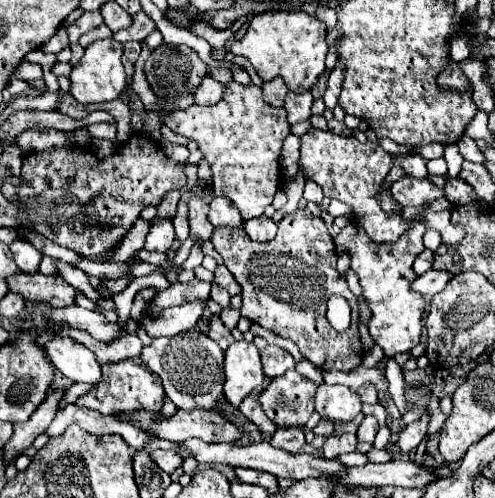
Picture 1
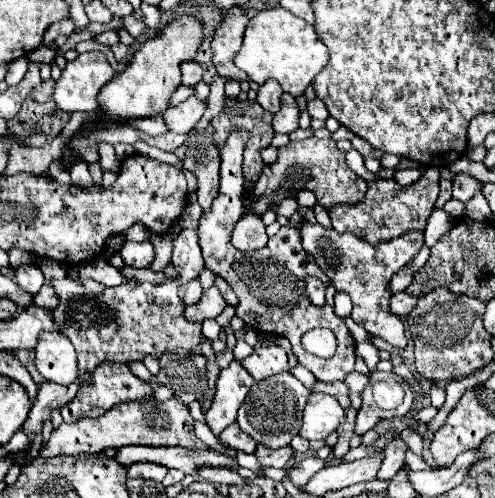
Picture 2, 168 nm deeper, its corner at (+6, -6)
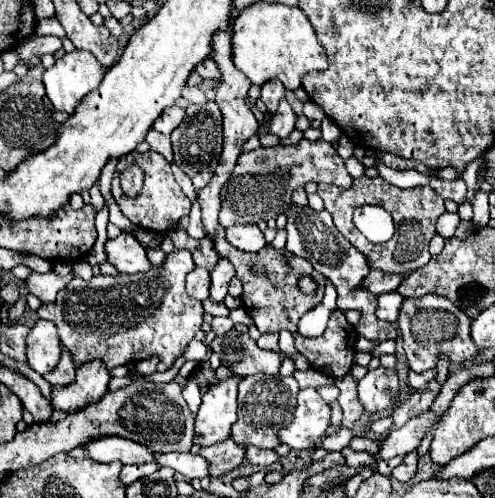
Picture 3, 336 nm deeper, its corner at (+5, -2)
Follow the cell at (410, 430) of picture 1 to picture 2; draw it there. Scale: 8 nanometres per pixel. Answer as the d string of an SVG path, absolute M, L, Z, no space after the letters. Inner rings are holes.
M397 436L387 448L385 448L385 460L383 466L377 474L377 480L391 480L395 476L395 472L399 472L399 468L403 466L403 454L405 454L407 446L401 442L401 438Z

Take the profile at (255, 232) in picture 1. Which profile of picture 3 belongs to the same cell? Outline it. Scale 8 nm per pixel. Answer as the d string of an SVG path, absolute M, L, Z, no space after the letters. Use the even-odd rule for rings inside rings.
M236 224L226 228L226 240L244 252L258 252L260 248L266 246L264 234L256 224Z

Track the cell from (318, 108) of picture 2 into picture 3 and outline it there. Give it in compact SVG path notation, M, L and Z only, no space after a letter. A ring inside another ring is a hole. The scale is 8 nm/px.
M306 100L306 102L304 102L304 116L306 116L308 120L324 120L324 118L326 118L324 110L322 110L316 102L312 102L312 100Z

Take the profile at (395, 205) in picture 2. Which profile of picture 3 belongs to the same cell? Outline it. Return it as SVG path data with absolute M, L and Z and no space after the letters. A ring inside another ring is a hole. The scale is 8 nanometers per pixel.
M362 176L362 178L354 180L354 188L350 188L350 190L342 190L332 184L318 184L318 194L324 200L324 208L332 214L334 226L350 240L350 244L354 244L358 248L358 252L362 252L368 258L368 264L372 268L378 268L388 274L410 274L412 270L424 266L430 260L428 242L436 234L434 224L436 224L438 216L444 212L444 200L430 186L416 186L416 188L404 190L404 188L398 188L398 186L382 180L380 176L375 178ZM362 204L382 206L384 210L388 210L392 214L394 226L396 226L392 240L388 240L384 244L372 244L366 238L360 238L360 230L352 222L352 212Z

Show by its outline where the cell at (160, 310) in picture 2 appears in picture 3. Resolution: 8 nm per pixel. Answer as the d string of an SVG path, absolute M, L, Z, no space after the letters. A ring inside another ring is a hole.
M174 248L174 252L166 256L162 268L150 268L144 274L118 274L116 278L94 276L90 282L74 278L62 288L62 292L58 292L58 300L42 304L38 308L38 316L44 320L52 320L58 326L60 340L64 348L72 354L76 368L96 358L104 360L108 368L114 368L120 364L134 364L152 356L158 356L162 362L168 360L168 366L172 366L202 326L202 302L194 298L190 300L184 290L186 274L194 268L196 264L192 260L192 254L184 248Z

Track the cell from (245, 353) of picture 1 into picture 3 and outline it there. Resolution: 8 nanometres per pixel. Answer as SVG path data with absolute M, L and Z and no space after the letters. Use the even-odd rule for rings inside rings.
M230 376L214 384L204 396L194 422L194 442L200 446L212 446L230 436L230 428L236 420L236 394L242 376Z

